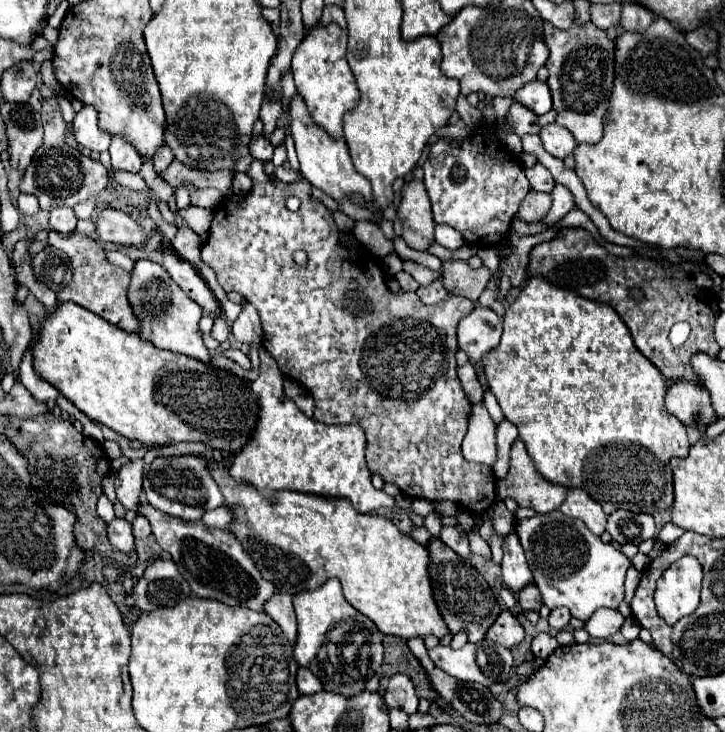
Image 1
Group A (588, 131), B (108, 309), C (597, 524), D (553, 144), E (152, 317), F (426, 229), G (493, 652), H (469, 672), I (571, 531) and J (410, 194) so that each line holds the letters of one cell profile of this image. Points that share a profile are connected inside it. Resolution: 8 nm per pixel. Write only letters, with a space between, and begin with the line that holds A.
A
B
C
D
E
F J
G H
I

